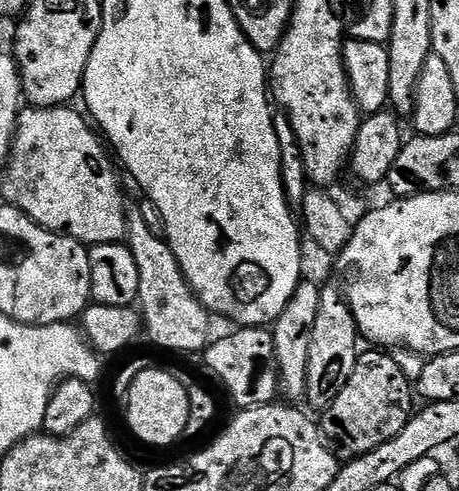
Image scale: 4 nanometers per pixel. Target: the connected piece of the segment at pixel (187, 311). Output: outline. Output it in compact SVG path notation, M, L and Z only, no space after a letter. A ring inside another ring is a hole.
M137 208L128 209L125 244L133 252L133 260L137 260L139 277L137 306L141 311L146 337L148 334L163 350L180 350L183 354L191 354L194 350L206 351L212 315L191 291L191 286L185 280L166 237L153 236L153 232L149 232L149 224L145 224Z

